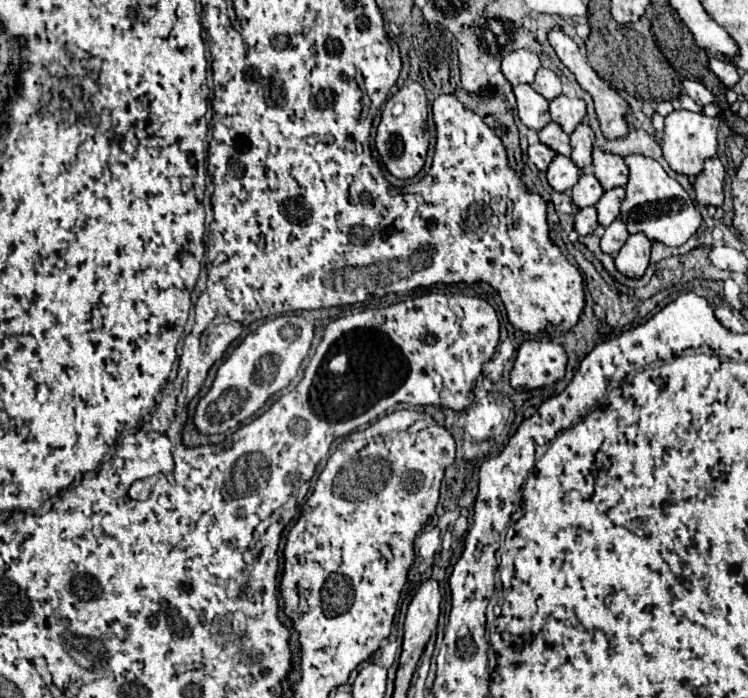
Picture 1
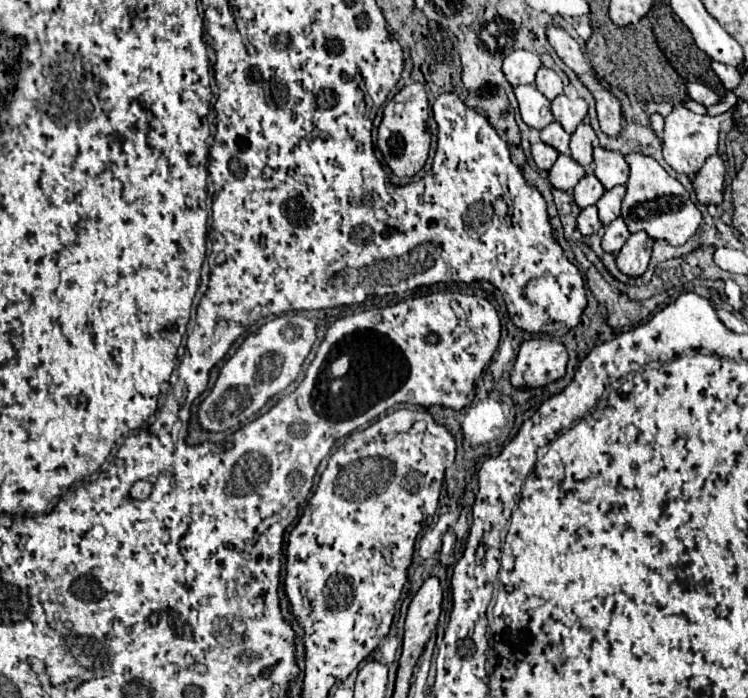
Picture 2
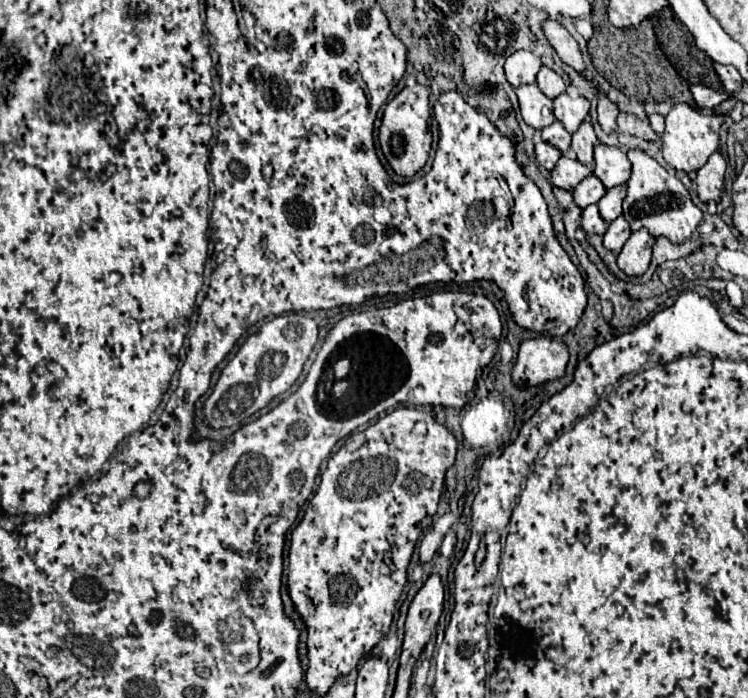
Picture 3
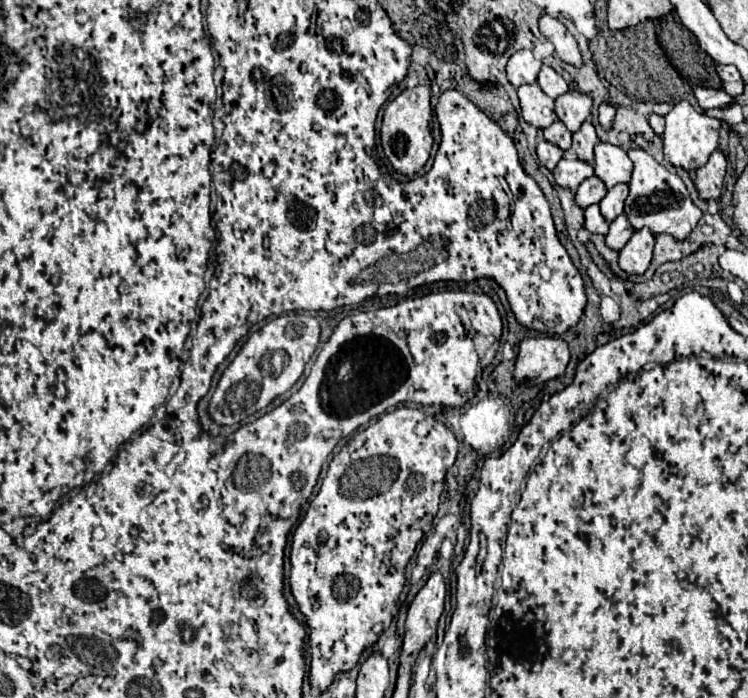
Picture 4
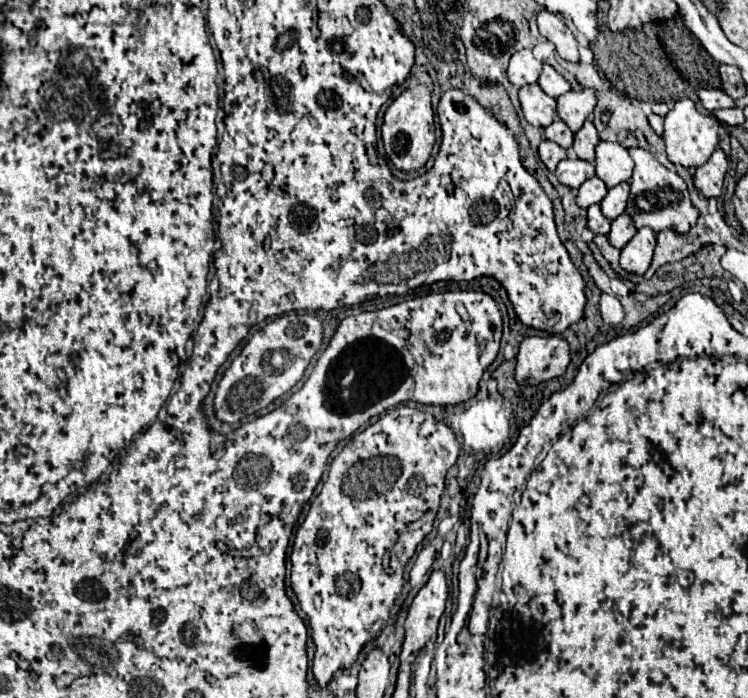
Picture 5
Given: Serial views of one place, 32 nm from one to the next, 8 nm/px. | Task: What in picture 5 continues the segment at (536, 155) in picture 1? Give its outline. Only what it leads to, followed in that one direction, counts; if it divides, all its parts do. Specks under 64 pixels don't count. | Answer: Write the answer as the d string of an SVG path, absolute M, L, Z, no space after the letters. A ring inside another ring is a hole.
M542 140L538 146L538 156L548 170L554 170L558 166L558 162L566 158L566 150L560 148L558 144L552 144L550 140Z

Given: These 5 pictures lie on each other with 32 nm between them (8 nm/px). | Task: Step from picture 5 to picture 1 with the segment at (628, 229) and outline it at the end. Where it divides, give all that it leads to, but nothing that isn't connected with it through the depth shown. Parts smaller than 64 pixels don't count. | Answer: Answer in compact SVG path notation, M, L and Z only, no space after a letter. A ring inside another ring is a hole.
M614 220L610 226L606 226L604 236L600 238L600 248L604 254L616 256L620 252L620 248L624 246L624 242L628 240L628 230L624 228L624 224L620 220Z

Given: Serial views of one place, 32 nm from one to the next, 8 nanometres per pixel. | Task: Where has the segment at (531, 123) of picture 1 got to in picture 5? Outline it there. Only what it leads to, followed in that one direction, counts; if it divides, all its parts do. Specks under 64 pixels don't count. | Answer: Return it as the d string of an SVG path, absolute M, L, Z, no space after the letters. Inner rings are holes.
M538 84L522 86L518 96L520 96L520 104L522 104L522 114L524 114L526 122L530 122L532 126L546 128L558 118L556 100L550 98Z

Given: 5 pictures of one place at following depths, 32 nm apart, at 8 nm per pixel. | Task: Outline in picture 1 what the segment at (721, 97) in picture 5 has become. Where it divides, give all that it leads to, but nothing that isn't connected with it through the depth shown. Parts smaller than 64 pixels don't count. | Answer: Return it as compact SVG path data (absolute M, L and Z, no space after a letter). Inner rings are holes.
M682 80L682 90L700 106L706 106L706 104L712 104L714 102L714 96L710 90L706 90L704 84L696 82L696 80Z

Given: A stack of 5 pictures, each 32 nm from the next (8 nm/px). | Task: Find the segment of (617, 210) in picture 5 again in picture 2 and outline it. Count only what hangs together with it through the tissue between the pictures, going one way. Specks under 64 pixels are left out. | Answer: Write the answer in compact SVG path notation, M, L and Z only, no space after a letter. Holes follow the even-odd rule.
M616 186L612 190L606 190L604 196L598 200L596 208L598 208L600 222L604 226L608 226L612 220L620 216L620 204L624 200L624 194L626 194L626 186Z

